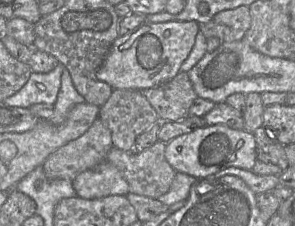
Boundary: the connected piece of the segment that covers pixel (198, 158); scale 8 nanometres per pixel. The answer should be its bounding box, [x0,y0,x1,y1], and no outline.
[165,125,257,179]

